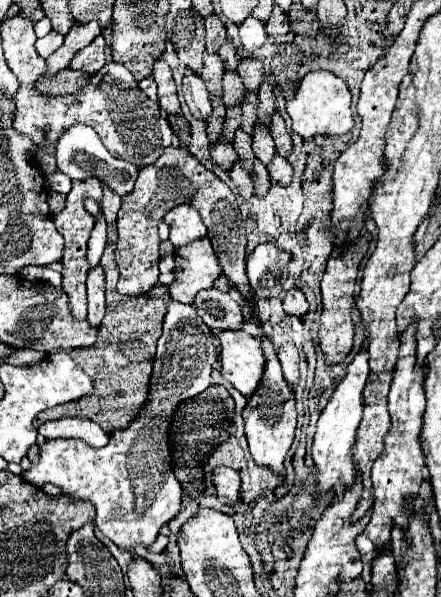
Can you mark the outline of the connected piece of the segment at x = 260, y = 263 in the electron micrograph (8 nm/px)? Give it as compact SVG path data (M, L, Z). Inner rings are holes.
M260 244L254 248L254 252L246 258L246 272L256 298L270 300L284 290L288 260L290 256L274 244Z

